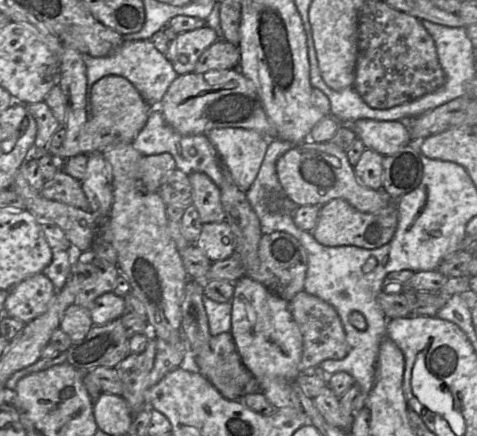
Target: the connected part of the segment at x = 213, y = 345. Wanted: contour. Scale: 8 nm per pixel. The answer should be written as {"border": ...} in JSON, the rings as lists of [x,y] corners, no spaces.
{"border":[[[230,332],[212,336],[209,348],[188,359],[227,400],[241,400],[252,375],[244,367]]]}

